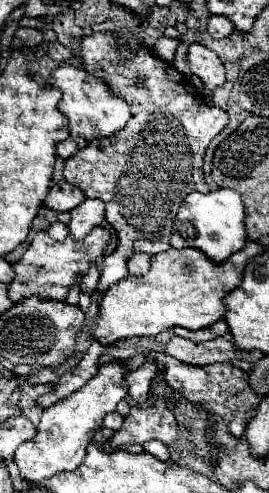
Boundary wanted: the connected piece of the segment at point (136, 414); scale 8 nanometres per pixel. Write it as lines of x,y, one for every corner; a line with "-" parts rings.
164,375
154,379
154,405
152,407
132,407
130,415
124,417
124,425
112,437
112,447
122,447
126,443
146,443
158,439
170,445
178,439
178,425
172,411
164,405
166,381

